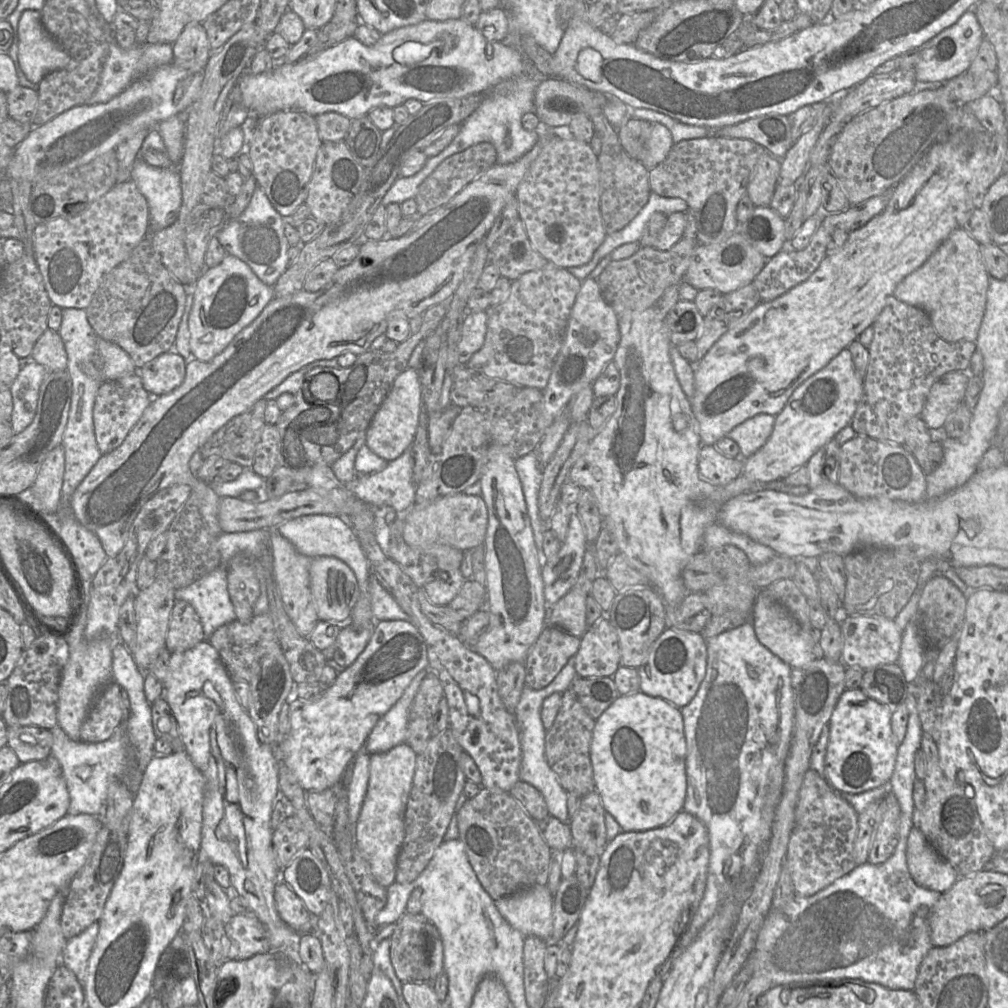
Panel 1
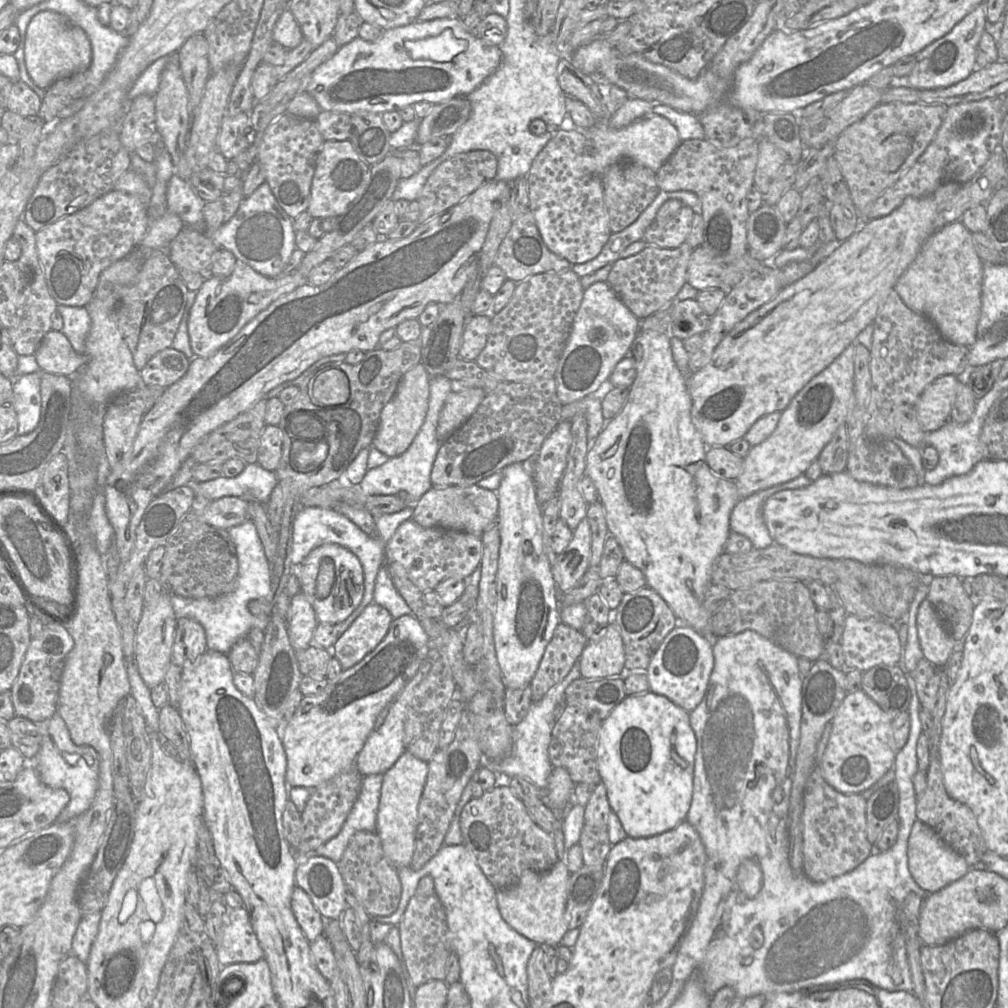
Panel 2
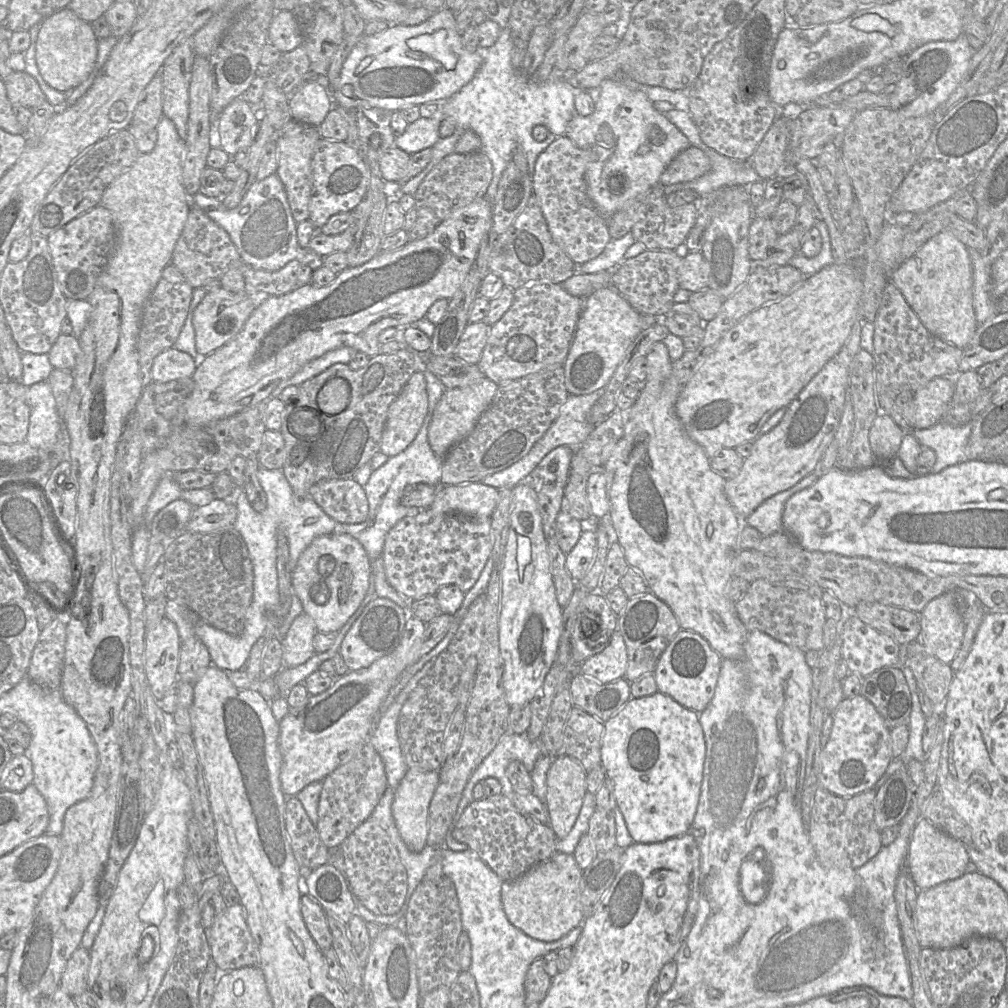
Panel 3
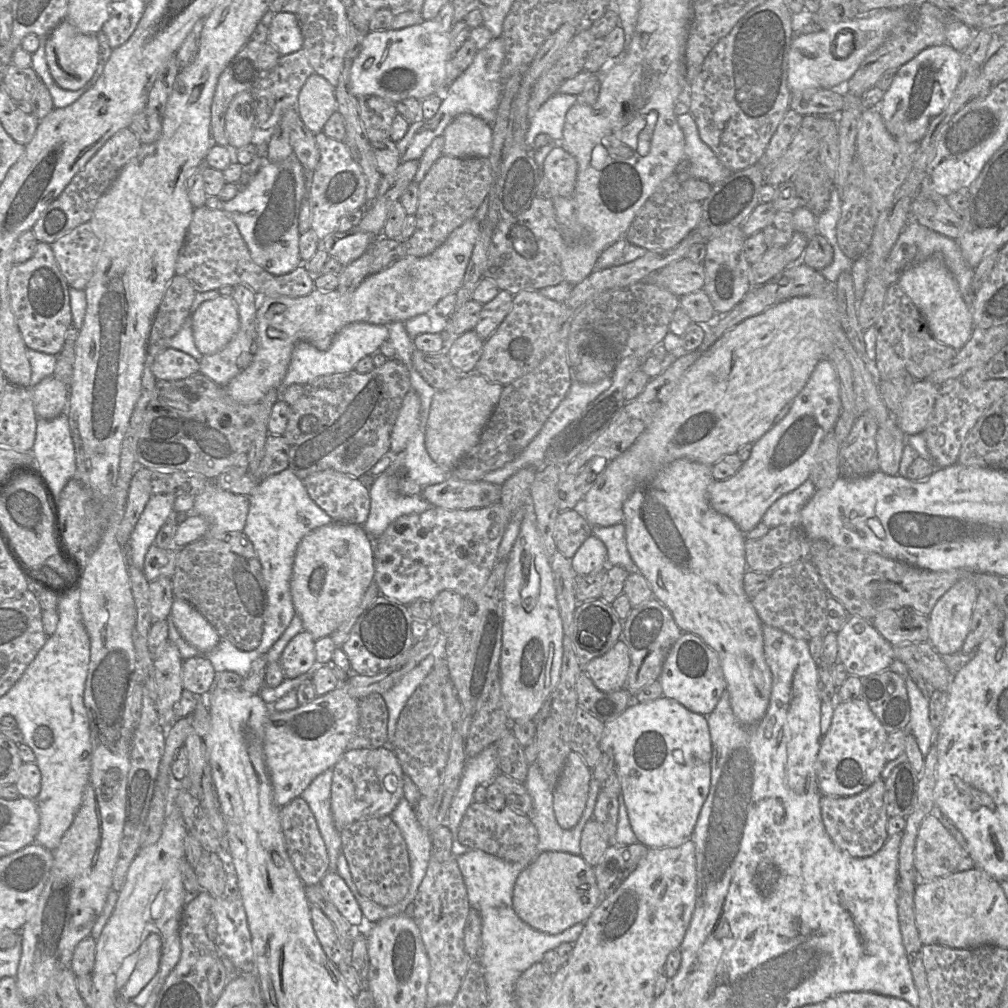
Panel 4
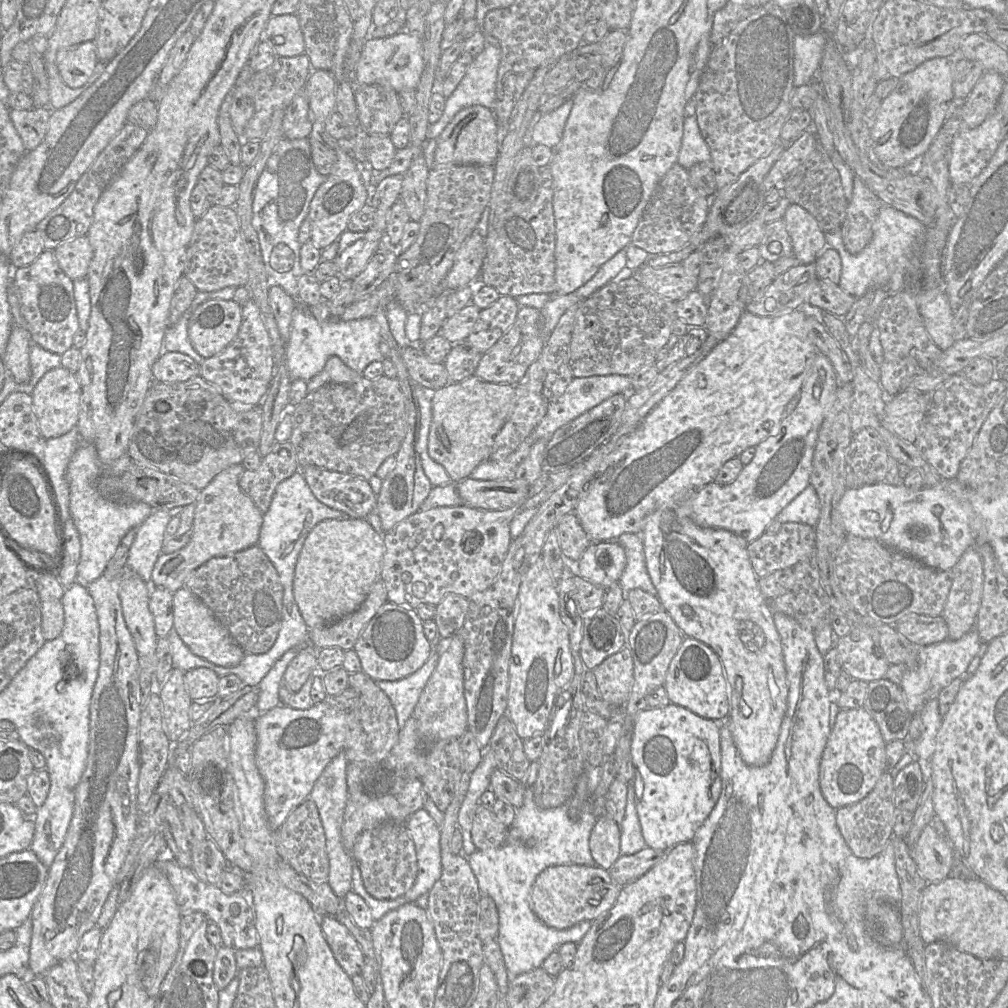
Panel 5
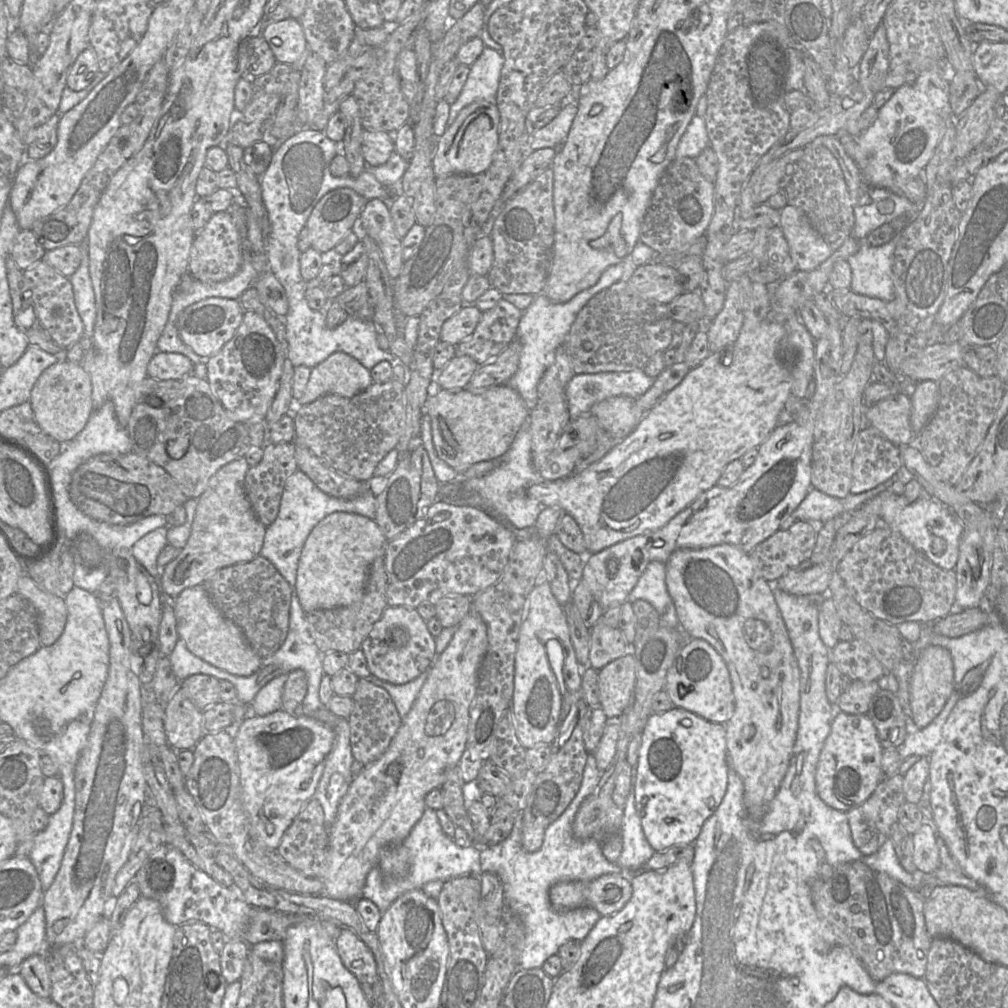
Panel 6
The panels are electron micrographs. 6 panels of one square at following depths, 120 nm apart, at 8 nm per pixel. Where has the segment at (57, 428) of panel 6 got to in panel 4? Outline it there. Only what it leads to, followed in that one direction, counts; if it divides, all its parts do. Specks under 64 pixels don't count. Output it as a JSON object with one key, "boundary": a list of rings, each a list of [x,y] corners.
{"boundary":[[[54,375],[45,377],[31,388],[37,418],[53,419],[68,412],[70,388]]]}

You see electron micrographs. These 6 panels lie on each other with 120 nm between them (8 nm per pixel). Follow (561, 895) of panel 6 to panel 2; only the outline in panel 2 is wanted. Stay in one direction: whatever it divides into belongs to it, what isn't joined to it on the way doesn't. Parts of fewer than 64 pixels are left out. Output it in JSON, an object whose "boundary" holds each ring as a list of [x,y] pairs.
{"boundary":[[[565,859],[558,860],[546,872],[525,871],[515,885],[497,891],[497,905],[502,918],[511,928],[537,945],[559,946],[569,930],[564,912],[570,875]]]}

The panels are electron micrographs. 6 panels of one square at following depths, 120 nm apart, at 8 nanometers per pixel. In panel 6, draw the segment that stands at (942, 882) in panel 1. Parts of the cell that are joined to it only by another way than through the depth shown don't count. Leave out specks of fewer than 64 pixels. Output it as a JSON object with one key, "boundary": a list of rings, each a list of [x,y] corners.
{"boundary":[[[924,821],[912,835],[913,863],[925,874],[933,874],[940,865],[939,849],[936,841],[936,830],[932,823]]]}

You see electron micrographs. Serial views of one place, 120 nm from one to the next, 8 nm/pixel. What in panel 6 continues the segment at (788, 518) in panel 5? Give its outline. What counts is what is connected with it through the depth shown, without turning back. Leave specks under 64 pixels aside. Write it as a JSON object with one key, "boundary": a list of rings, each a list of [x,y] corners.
{"boundary":[[[892,477],[886,483],[880,484],[872,490],[860,494],[849,494],[843,499],[826,495],[815,488],[811,488],[791,516],[797,520],[824,524],[842,513],[855,512],[866,502],[887,490],[895,479],[896,477]]]}

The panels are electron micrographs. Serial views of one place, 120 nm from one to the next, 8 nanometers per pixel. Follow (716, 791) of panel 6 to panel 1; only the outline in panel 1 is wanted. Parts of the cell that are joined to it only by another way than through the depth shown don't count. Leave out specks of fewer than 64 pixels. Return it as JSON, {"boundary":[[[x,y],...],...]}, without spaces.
{"boundary":[[[642,691],[619,695],[595,720],[590,746],[595,791],[622,832],[665,826],[683,810],[686,751],[681,710],[663,698]]]}

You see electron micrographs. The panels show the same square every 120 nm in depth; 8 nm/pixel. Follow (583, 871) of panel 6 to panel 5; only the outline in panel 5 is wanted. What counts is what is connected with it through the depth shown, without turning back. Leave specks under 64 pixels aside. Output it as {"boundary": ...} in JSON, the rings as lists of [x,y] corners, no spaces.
{"boundary":[[[586,765],[586,799],[581,808],[580,818],[576,821],[570,820],[568,816],[569,802],[553,809],[540,809],[535,804],[532,787],[526,787],[524,802],[517,809],[516,817],[508,831],[506,842],[497,848],[476,851],[468,858],[469,865],[477,878],[482,894],[490,896],[498,909],[499,929],[496,941],[503,954],[509,982],[521,974],[541,967],[543,961],[551,953],[558,952],[561,945],[567,942],[578,944],[590,929],[591,921],[588,920],[581,921],[570,928],[562,930],[545,925],[530,907],[530,892],[536,877],[547,867],[572,864],[596,866],[589,848],[589,837],[597,820],[593,812],[593,794],[600,782],[601,774],[601,766]]]}

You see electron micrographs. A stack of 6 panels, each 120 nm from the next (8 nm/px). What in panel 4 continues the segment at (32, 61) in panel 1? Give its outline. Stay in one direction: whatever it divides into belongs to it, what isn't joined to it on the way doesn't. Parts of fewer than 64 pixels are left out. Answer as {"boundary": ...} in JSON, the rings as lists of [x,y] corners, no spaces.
{"boundary":[[[64,19],[46,37],[45,58],[55,83],[62,89],[77,91],[92,78],[99,64],[97,36],[80,32],[69,20]]]}

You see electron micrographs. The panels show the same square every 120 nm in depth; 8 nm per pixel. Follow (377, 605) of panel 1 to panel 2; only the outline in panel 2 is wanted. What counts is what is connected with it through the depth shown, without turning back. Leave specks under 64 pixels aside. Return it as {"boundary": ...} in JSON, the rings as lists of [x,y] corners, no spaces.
{"boundary":[[[386,564],[380,567],[376,576],[373,602],[386,608],[393,619],[411,614],[410,607],[395,588]]]}

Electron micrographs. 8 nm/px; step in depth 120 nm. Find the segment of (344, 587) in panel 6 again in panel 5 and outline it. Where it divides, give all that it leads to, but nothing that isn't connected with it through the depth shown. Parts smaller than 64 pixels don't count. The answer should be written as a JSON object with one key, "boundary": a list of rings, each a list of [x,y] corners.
{"boundary":[[[355,518],[327,519],[318,523],[311,530],[311,532],[309,533],[309,535],[304,541],[303,547],[300,551],[296,563],[294,580],[293,580],[294,598],[306,625],[309,628],[326,626],[355,612],[367,597],[374,583],[380,580],[384,552],[385,552],[385,546],[383,541],[383,535],[377,533],[364,518],[363,519],[355,519]]]}

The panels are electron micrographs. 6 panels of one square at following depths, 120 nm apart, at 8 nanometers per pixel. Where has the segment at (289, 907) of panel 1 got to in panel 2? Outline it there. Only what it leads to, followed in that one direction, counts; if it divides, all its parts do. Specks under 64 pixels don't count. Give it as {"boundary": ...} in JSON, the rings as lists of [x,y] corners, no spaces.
{"boundary":[[[297,886],[292,893],[291,909],[309,942],[324,934],[325,918],[315,908],[308,894]]]}

